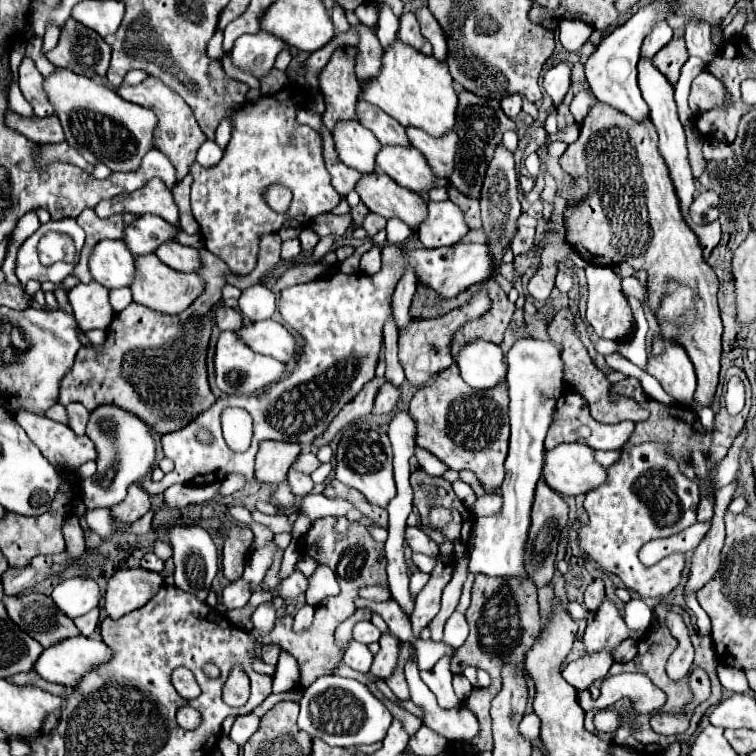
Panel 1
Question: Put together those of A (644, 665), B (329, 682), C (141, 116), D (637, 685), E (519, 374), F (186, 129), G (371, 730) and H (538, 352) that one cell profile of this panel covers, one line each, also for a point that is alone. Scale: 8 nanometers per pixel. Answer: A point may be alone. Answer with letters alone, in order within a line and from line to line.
A
B G
C
D
E H
F

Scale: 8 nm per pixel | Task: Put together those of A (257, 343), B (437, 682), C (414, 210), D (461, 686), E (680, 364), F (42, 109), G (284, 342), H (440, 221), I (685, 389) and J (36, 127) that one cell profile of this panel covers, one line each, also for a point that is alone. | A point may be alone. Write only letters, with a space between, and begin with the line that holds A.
A G
B
C
D
E I
F
H
J

